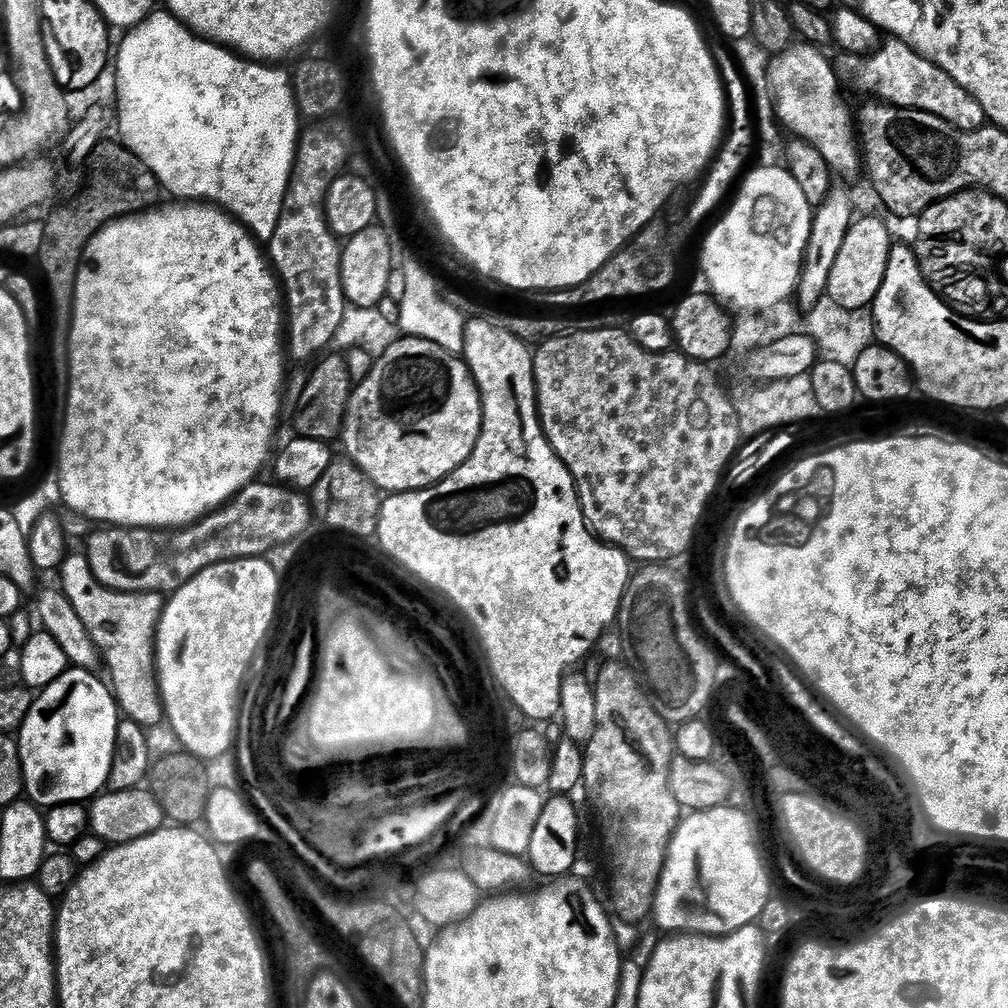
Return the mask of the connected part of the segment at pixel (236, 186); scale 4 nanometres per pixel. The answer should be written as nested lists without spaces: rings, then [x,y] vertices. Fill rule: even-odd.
[[[154,10],[141,24],[129,28],[123,33],[124,41],[120,49],[114,52],[114,69],[116,80],[114,94],[116,104],[120,107],[120,136],[123,147],[127,148],[133,156],[137,156],[150,171],[160,179],[161,189],[168,192],[169,197],[180,202],[203,202],[224,209],[228,215],[244,225],[257,241],[267,242],[274,238],[274,230],[278,230],[278,218],[282,218],[284,199],[288,183],[292,177],[292,167],[296,161],[296,145],[299,144],[302,135],[302,117],[299,108],[296,107],[296,94],[292,91],[292,81],[289,73],[280,68],[272,68],[271,63],[257,62],[251,58],[245,58],[239,52],[224,47],[214,40],[205,39],[197,35],[183,24],[179,17],[172,15],[167,10]]]

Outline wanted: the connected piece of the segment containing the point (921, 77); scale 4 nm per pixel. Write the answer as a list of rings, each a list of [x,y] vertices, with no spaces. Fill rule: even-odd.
[[[888,38],[882,44],[871,54],[864,54],[859,58],[852,54],[843,57],[845,74],[852,76],[853,82],[862,91],[869,92],[872,95],[869,97],[885,104],[893,104],[896,108],[917,108],[929,112],[942,117],[955,128],[971,131],[985,125],[986,117],[979,102],[954,78],[950,78],[950,74],[946,74],[935,61],[928,60],[911,45],[897,38]]]

